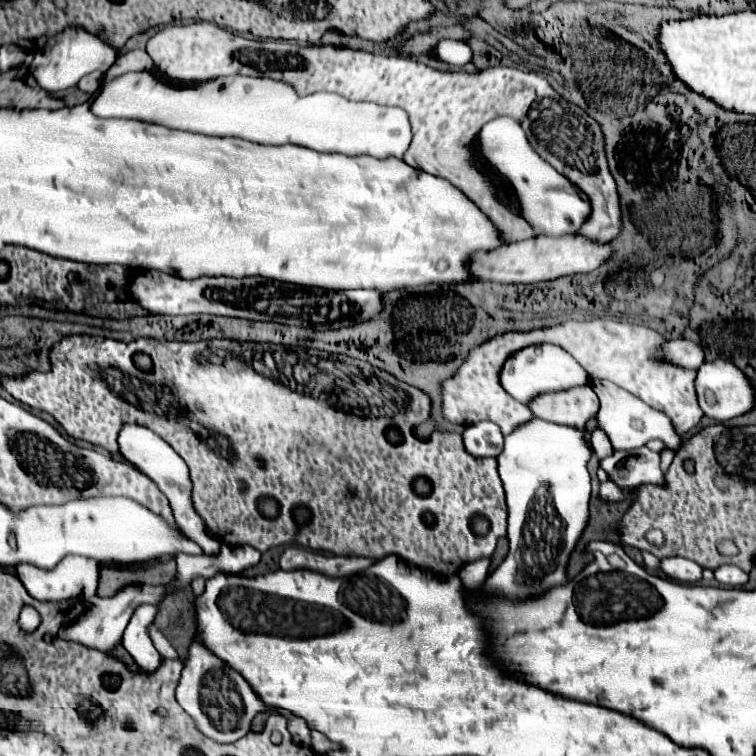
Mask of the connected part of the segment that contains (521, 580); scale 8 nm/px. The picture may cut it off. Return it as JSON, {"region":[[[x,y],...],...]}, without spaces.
{"region":[[[533,418],[505,436],[505,446],[497,462],[509,506],[509,554],[481,586],[487,594],[523,600],[567,582],[565,566],[569,554],[589,518],[589,458],[591,448],[585,432],[579,428]]]}

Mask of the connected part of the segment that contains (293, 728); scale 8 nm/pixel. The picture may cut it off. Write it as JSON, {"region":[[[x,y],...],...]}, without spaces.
{"region":[[[289,718],[289,732],[291,732],[291,738],[295,740],[295,744],[311,746],[311,730],[305,720]]]}

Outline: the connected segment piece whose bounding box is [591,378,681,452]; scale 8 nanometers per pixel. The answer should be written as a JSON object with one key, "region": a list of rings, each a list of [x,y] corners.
{"region":[[[591,380],[591,388],[601,400],[601,408],[597,412],[597,428],[603,430],[609,438],[614,450],[634,451],[637,448],[645,446],[649,440],[659,438],[665,442],[669,450],[677,450],[681,444],[681,436],[671,428],[671,418],[663,416],[663,412],[653,410],[649,404],[643,404],[639,398],[631,396],[625,388],[617,388],[609,380]]]}

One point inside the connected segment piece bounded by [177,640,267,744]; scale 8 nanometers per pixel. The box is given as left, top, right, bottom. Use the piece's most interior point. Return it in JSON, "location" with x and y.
{"location":[222,705]}

